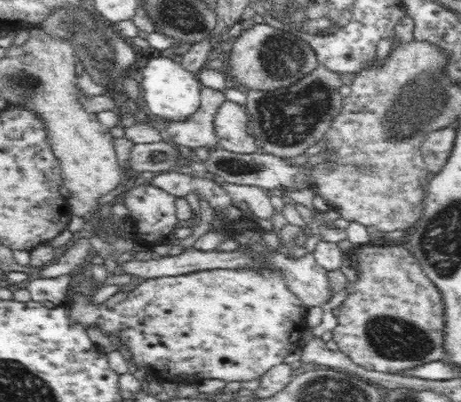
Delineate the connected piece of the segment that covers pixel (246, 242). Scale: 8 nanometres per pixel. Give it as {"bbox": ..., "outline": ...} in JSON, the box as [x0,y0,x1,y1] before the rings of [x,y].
{"bbox":[60,171,309,384],"outline":[[[168,171],[157,173],[150,180],[150,184],[163,188],[175,197],[186,198],[190,194],[195,194],[200,201],[205,200],[213,208],[212,220],[209,224],[208,231],[214,231],[214,233],[220,233],[220,235],[224,234],[226,240],[232,239],[237,241],[238,246],[234,251],[246,253],[252,259],[252,264],[250,266],[240,266],[240,268],[216,268],[215,270],[202,270],[180,276],[164,276],[148,279],[142,282],[142,284],[138,284],[136,288],[122,288],[122,292],[114,292],[114,296],[106,296],[106,300],[94,300],[94,296],[90,296],[90,292],[78,292],[78,288],[74,288],[74,292],[70,292],[70,296],[66,296],[65,302],[60,304],[61,307],[66,309],[66,314],[70,319],[73,319],[73,324],[80,326],[82,330],[86,332],[92,332],[92,330],[94,332],[105,332],[108,340],[110,340],[110,344],[114,344],[114,348],[125,357],[126,364],[130,364],[130,372],[146,372],[146,376],[156,377],[159,382],[162,381],[162,384],[206,384],[206,378],[218,378],[218,380],[225,380],[226,382],[248,382],[248,380],[259,379],[270,368],[280,364],[284,355],[290,354],[290,352],[297,348],[297,345],[301,341],[301,335],[309,326],[308,321],[305,320],[307,307],[288,289],[283,272],[279,268],[271,268],[267,264],[259,264],[260,257],[265,259],[270,253],[276,253],[276,249],[271,248],[263,242],[262,237],[264,232],[250,219],[242,218],[242,216],[234,220],[224,218],[223,211],[228,206],[234,204],[234,202],[232,197],[226,192],[226,189],[222,185],[217,184],[216,181],[194,173],[188,175],[177,171]]]}

